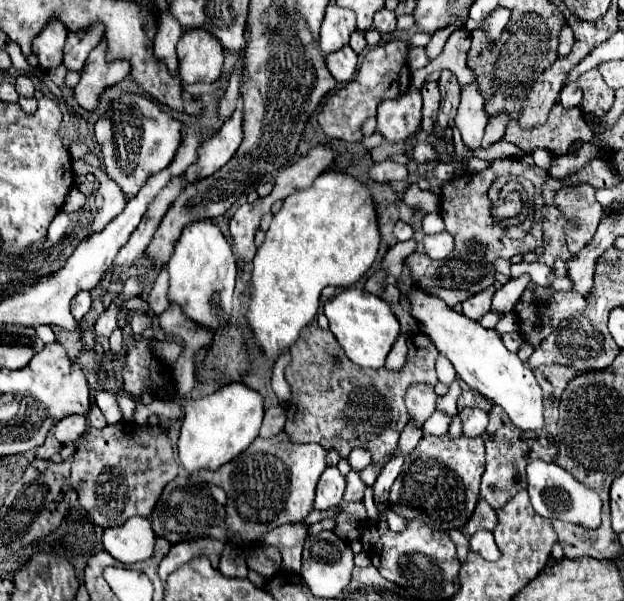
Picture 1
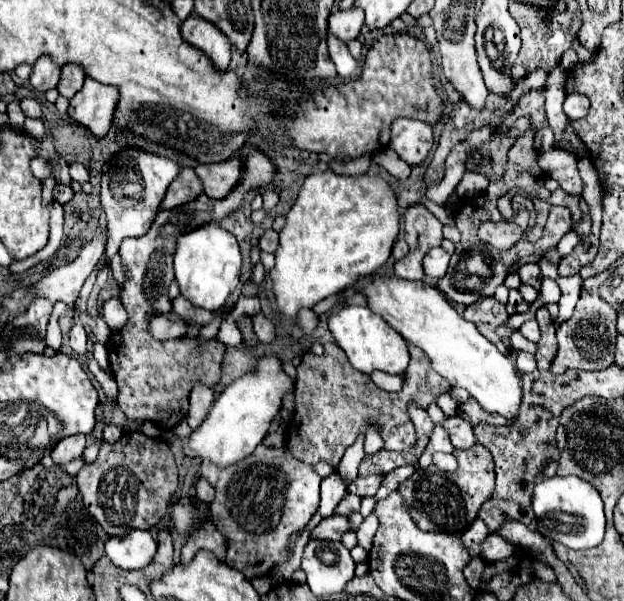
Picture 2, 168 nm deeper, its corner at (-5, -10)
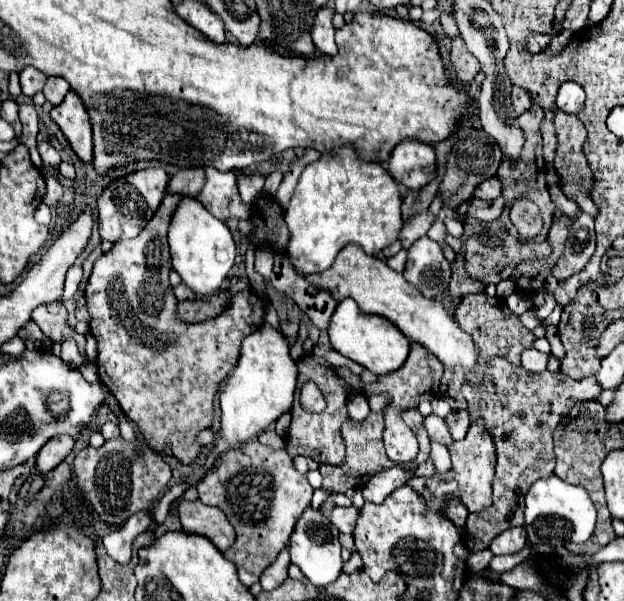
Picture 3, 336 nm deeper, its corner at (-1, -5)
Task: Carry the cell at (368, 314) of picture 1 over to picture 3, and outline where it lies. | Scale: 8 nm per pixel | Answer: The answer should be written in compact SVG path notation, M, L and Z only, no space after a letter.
M345 298L343 302L339 302L335 314L331 316L329 340L339 354L347 356L349 360L361 364L363 368L379 376L401 368L409 354L409 340L389 320L361 312L351 298Z

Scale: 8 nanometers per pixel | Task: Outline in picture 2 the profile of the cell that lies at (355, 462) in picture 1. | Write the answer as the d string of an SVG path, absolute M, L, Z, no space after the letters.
M373 425L369 431L367 431L367 437L365 437L365 453L373 455L375 451L383 449L383 439L379 435L379 427Z

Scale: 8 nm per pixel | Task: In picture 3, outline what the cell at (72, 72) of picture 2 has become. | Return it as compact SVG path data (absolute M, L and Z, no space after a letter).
M57 76L47 78L47 84L45 84L45 88L43 88L43 94L45 94L45 98L47 98L53 106L57 106L57 104L65 98L67 92L69 92L69 84L67 84L63 78L57 78Z

